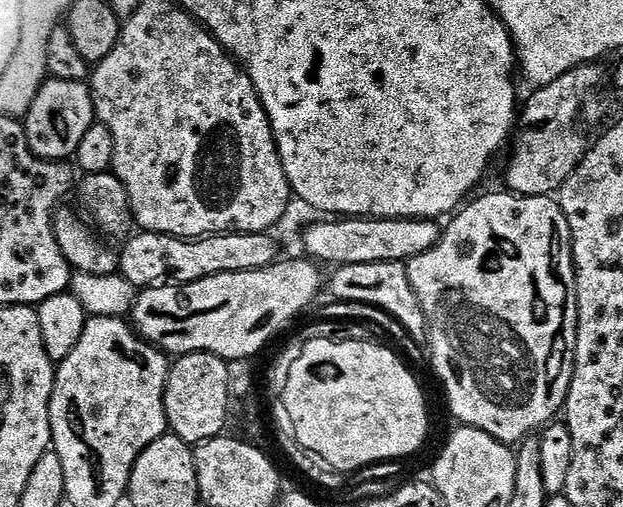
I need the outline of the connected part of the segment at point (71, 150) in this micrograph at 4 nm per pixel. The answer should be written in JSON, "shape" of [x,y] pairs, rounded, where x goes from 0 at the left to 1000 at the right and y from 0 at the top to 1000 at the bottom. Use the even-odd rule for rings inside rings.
{"shape":[[[74,156],[50,207],[50,268],[67,316],[104,320],[122,310],[136,266],[152,250],[152,215],[144,168],[136,162]]]}

